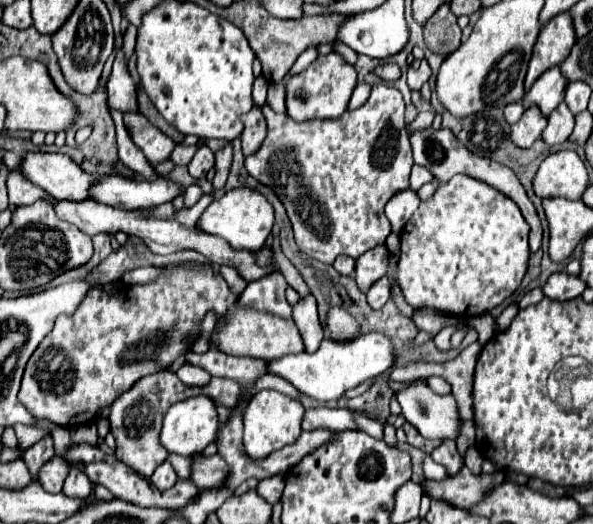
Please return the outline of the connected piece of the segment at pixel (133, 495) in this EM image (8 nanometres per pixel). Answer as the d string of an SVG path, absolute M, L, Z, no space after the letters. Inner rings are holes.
M86 443L72 445L70 451L66 453L66 461L70 465L78 463L86 471L86 475L92 483L104 485L108 491L112 491L114 497L126 499L130 503L138 503L140 507L182 507L182 503L188 503L190 499L194 499L194 495L198 495L198 487L194 487L194 483L190 483L188 479L178 479L174 487L170 487L166 491L160 491L146 477L130 471L130 467L126 467L114 455L108 455L108 453L104 453L102 449L98 449L94 445L86 445Z

